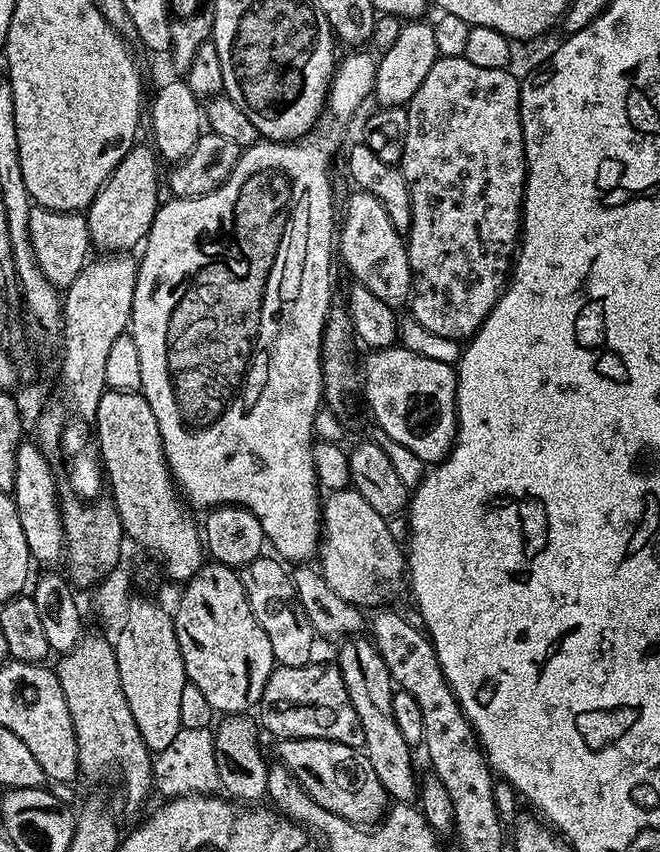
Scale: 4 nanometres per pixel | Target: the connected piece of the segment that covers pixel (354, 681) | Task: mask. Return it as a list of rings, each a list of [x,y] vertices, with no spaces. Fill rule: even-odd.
[[[356,634],[341,639],[339,644],[340,653],[334,660],[342,674],[342,682],[346,682],[346,694],[350,694],[356,722],[364,735],[362,751],[370,758],[370,766],[374,766],[374,774],[378,774],[378,782],[382,782],[389,797],[402,804],[412,804],[418,796],[418,773],[412,769],[414,748],[402,738],[398,722],[394,722],[394,685],[390,670],[367,635]]]

